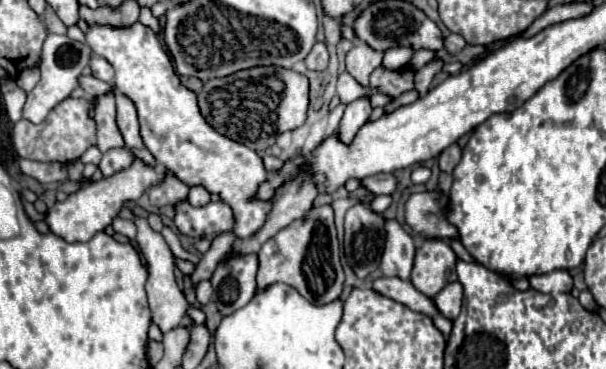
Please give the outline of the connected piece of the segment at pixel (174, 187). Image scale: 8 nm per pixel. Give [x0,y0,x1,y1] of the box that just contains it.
[148,171,190,207]

